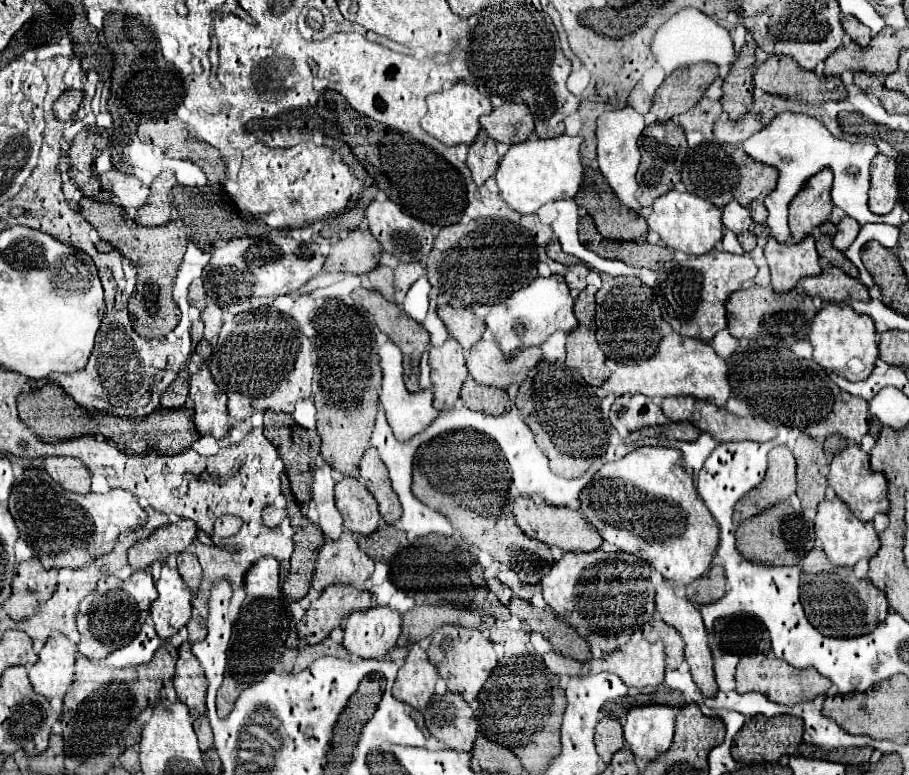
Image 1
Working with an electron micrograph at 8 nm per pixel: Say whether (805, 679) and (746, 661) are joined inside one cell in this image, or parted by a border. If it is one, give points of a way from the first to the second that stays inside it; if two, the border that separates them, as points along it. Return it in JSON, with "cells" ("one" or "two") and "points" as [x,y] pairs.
{"cells":"one","points":[[796,679]]}

